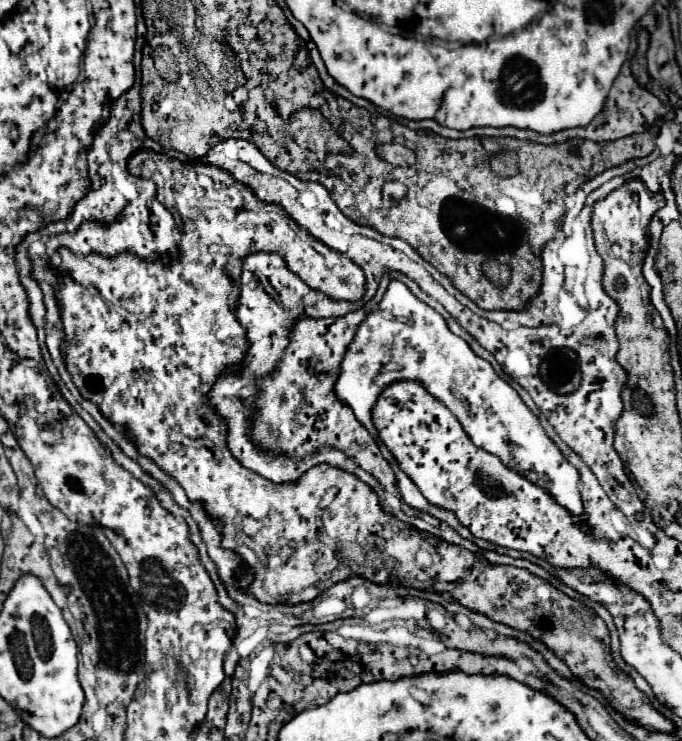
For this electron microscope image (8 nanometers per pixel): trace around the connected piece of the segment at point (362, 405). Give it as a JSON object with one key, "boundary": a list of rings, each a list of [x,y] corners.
{"boundary":[[[390,279],[378,309],[368,313],[358,325],[358,331],[344,353],[334,385],[336,397],[354,411],[356,419],[374,439],[376,429],[372,425],[372,403],[376,403],[380,387],[386,387],[396,379],[420,381],[430,395],[440,399],[456,415],[472,443],[496,455],[512,471],[548,489],[548,493],[556,497],[556,501],[572,515],[584,515],[578,489],[580,475],[576,467],[564,459],[520,395],[492,369],[486,359],[478,357],[464,339],[448,329],[440,313],[420,301],[402,281]]]}

